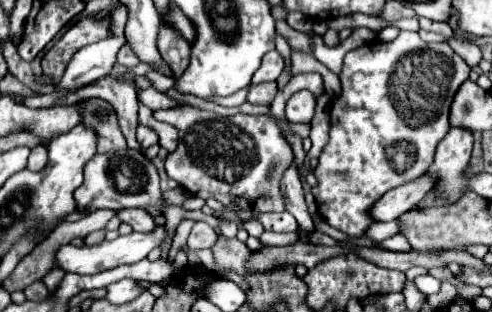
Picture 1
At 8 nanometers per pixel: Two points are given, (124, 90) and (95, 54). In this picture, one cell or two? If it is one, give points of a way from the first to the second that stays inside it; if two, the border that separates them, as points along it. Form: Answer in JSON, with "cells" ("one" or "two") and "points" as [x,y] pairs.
{"cells":"two","points":[[67,95],[73,95],[80,89],[84,89],[87,86],[93,84],[93,82],[98,82],[101,78],[107,77],[109,75]]}

